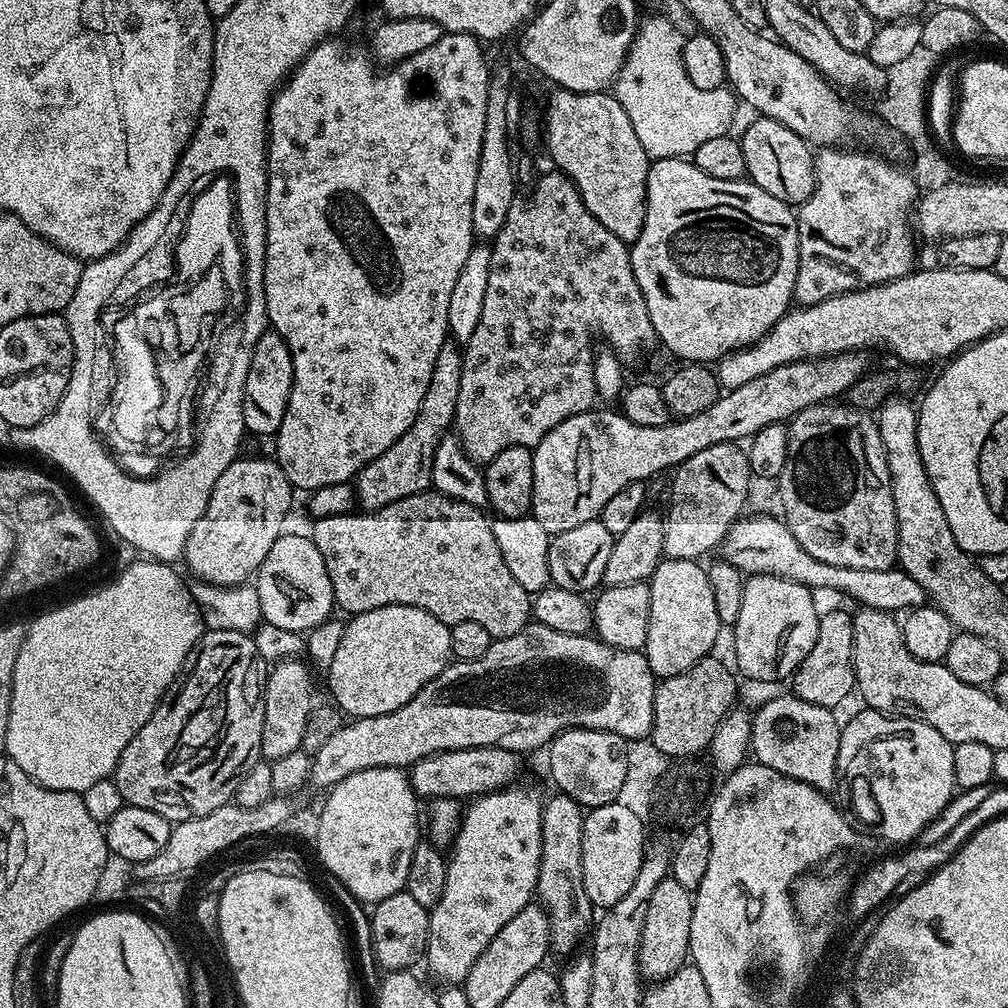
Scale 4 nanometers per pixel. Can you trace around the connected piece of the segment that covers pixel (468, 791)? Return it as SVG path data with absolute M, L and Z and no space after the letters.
M467 748L453 752L438 752L435 756L428 756L411 765L410 779L412 788L417 797L424 798L479 798L487 796L490 792L498 792L509 787L508 784L520 772L521 757L517 753L505 748Z

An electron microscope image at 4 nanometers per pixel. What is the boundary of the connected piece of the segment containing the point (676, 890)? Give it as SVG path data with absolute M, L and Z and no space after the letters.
M666 879L654 886L654 894L650 894L650 902L646 910L646 922L642 926L640 939L640 975L645 981L659 982L665 980L670 974L684 967L689 959L688 947L690 946L690 918L692 917L693 893L681 886L677 880Z

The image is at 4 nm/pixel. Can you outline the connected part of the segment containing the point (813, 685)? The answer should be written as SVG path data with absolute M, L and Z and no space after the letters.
M840 608L834 609L833 612L825 611L821 615L818 622L818 638L814 638L814 647L811 648L810 654L806 654L806 658L802 658L802 662L790 677L791 691L798 698L814 702L814 706L836 710L848 695L853 695L856 675L852 661L854 650L852 618L851 611L843 612Z

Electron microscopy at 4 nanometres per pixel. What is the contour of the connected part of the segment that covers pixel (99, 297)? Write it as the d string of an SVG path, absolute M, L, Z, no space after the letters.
M252 244L252 252L248 252L248 290L250 298L246 301L246 318L242 330L238 334L240 344L215 345L210 359L206 364L206 376L208 381L198 396L198 419L195 421L196 435L194 447L184 457L184 463L179 468L171 468L161 472L150 479L134 479L127 469L119 468L115 459L104 447L99 436L96 435L94 421L98 406L107 404L114 383L114 361L110 341L105 333L102 317L105 315L104 307L112 304L112 295L117 285L121 285L126 273L122 271L124 257L114 251L114 258L104 256L100 260L90 260L84 264L82 278L78 282L78 290L74 290L74 298L65 306L62 313L64 325L70 330L72 339L72 373L70 382L58 402L55 412L52 412L42 422L38 422L29 428L8 428L8 440L16 448L29 448L40 456L45 456L52 464L57 464L82 491L87 498L104 514L109 528L118 532L123 543L134 546L136 549L166 562L178 560L184 551L186 538L193 529L198 518L205 513L209 504L210 494L214 490L214 482L222 478L222 470L230 466L241 455L240 442L246 437L244 426L244 387L246 386L246 374L250 374L250 362L252 351L262 338L262 334L269 327L268 311L266 310L266 290L264 289L264 255L262 244Z

